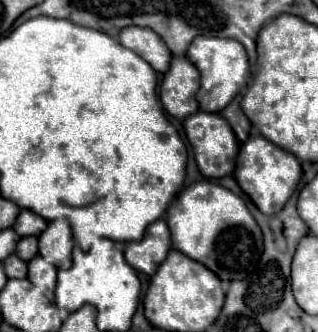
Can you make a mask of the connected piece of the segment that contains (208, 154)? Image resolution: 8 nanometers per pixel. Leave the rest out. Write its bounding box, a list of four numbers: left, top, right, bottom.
[185,112,239,178]

